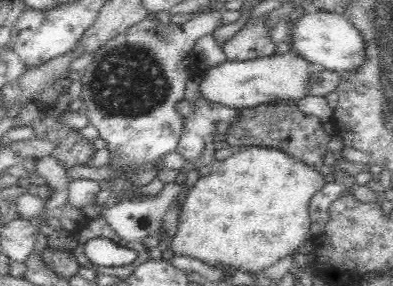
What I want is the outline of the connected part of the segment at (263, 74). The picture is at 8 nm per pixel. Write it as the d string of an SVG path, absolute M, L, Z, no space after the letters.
M288 52L248 61L228 61L202 71L198 77L198 100L232 108L254 107L270 101L298 101L308 93L308 65L303 57Z

